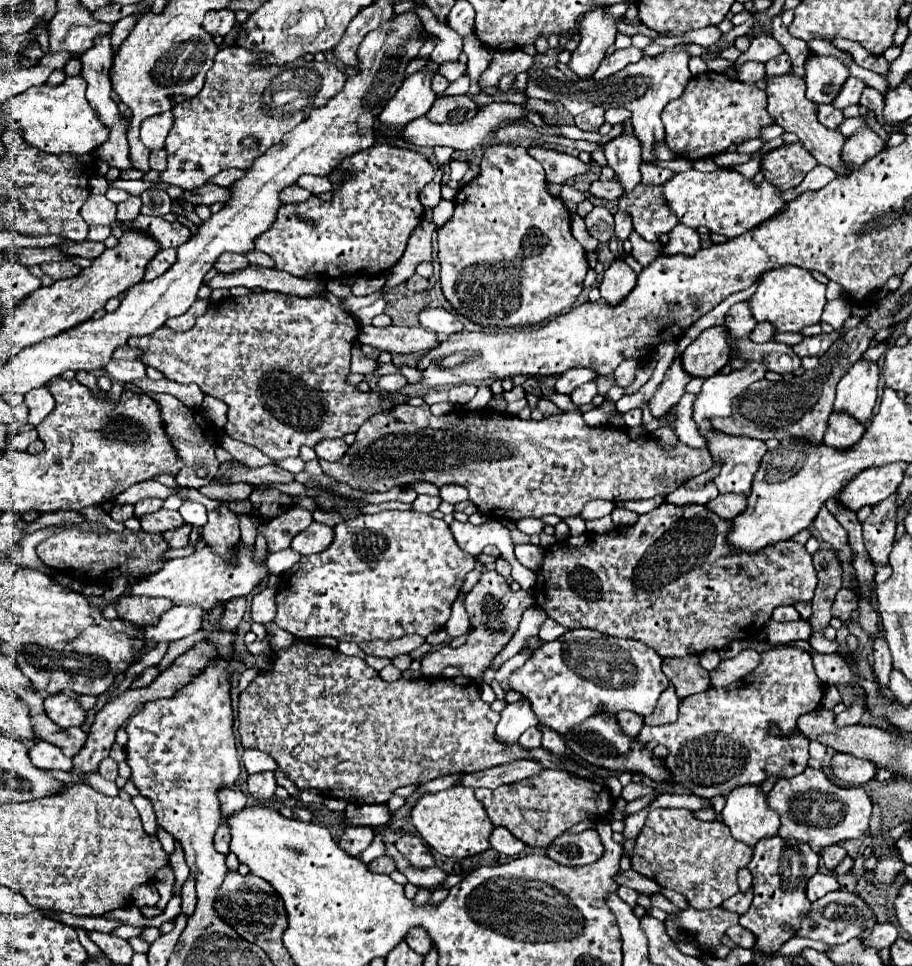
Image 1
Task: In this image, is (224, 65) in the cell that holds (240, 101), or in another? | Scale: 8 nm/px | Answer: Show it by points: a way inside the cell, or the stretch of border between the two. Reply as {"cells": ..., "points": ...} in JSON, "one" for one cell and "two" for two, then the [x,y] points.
{"cells":"one","points":[[237,82]]}

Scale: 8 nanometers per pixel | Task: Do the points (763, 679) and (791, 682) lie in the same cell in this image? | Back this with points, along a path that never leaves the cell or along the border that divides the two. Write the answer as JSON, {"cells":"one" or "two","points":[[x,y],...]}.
{"cells":"one","points":[[782,679]]}

